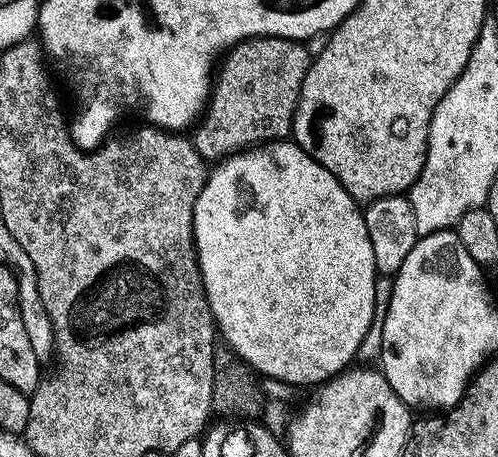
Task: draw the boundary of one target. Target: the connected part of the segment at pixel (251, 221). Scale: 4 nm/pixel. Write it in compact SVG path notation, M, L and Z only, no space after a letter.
M275 141L239 151L237 155L228 155L209 172L206 184L196 197L194 206L194 248L198 251L198 264L202 270L202 280L206 296L210 302L210 312L214 315L217 330L224 338L225 346L233 349L249 367L253 367L259 376L270 381L281 381L291 388L321 385L342 374L358 359L360 341L372 325L372 313L376 301L376 281L379 274L376 261L372 257L372 241L368 241L368 225L363 208L349 195L303 147L293 141Z

